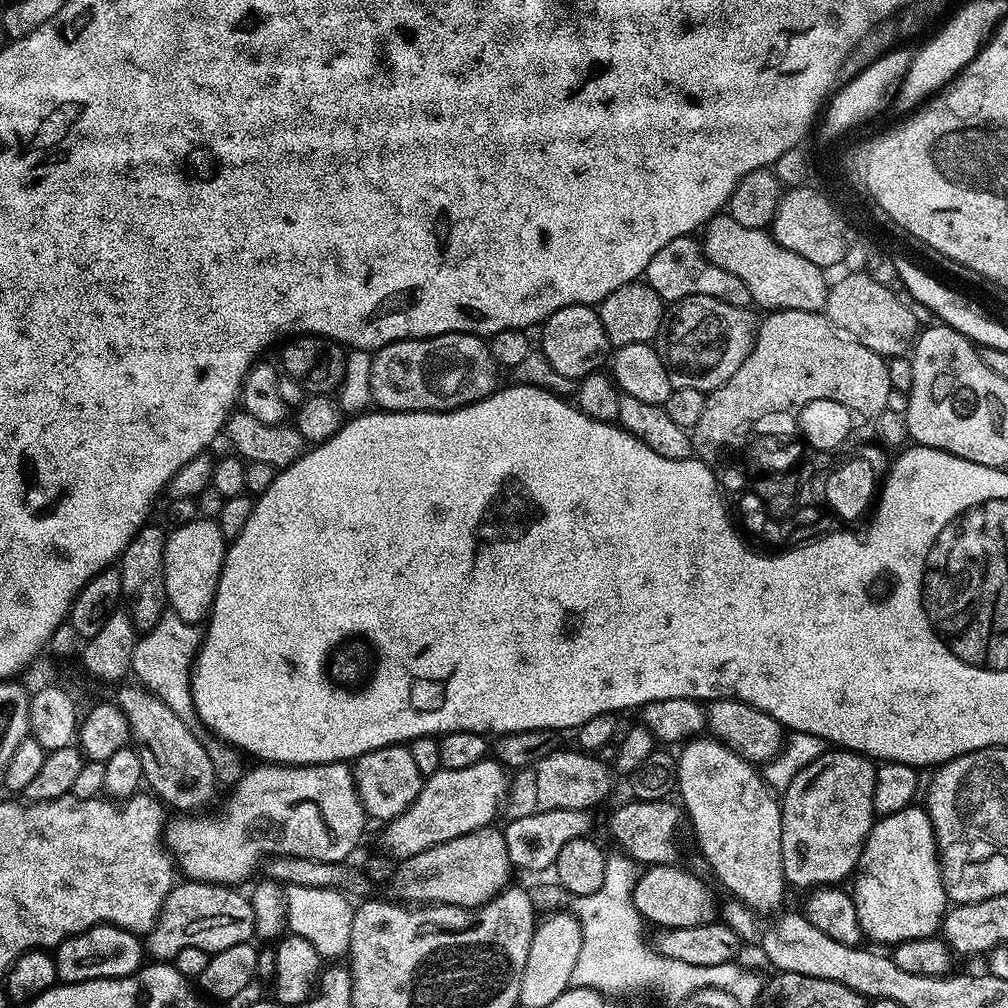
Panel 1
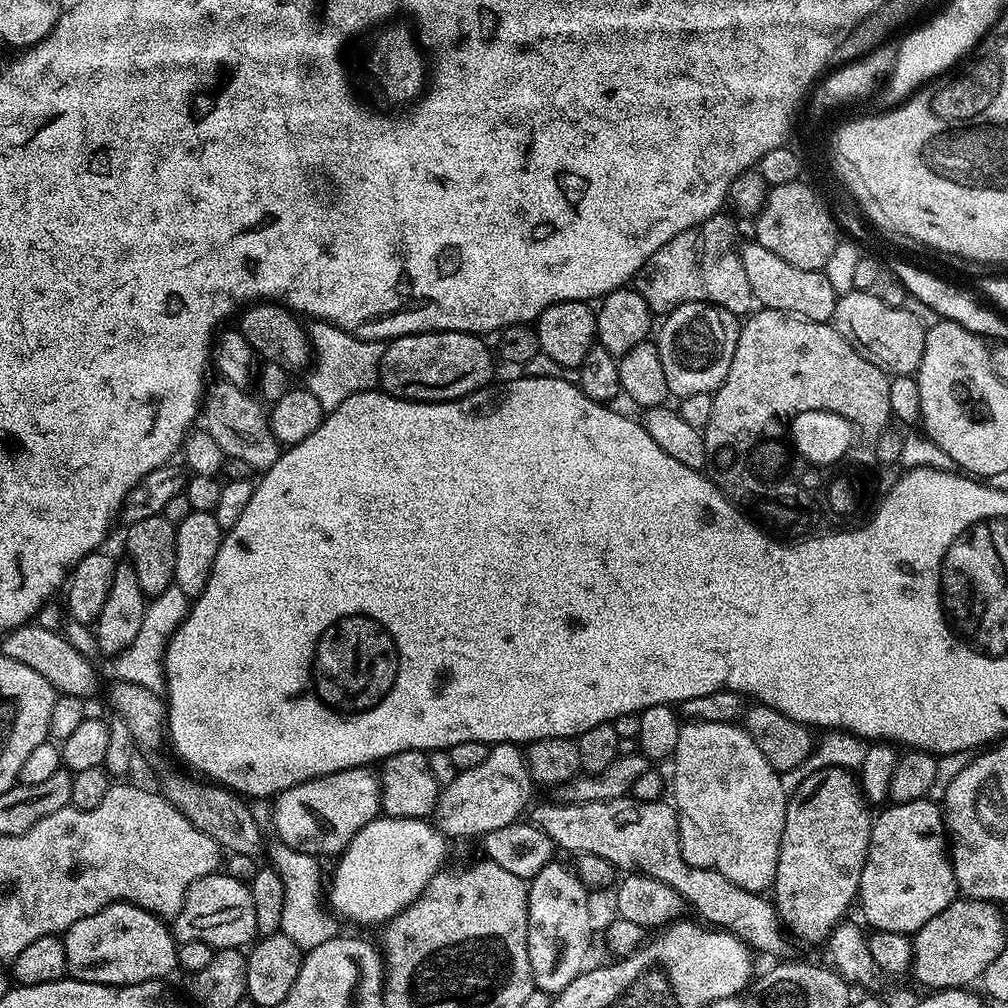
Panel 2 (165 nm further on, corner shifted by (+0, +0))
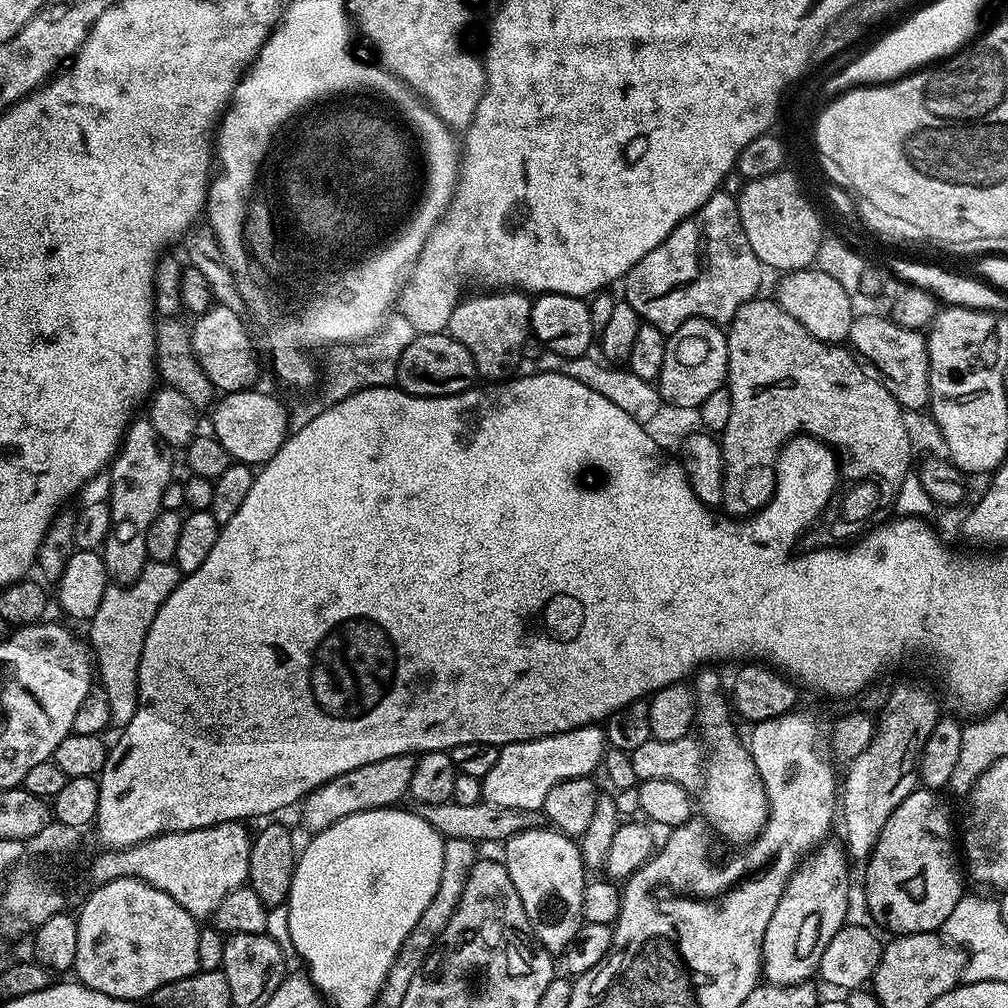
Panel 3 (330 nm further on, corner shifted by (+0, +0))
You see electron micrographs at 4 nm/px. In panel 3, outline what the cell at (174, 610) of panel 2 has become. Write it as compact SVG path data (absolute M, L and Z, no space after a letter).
M153 560L133 584L109 586L87 625L87 639L94 653L94 668L98 673L98 688L106 702L110 702L113 725L128 724L138 710L138 666L142 658L142 646L154 622L154 614L158 614L160 604L170 598L181 579L182 573L175 563Z

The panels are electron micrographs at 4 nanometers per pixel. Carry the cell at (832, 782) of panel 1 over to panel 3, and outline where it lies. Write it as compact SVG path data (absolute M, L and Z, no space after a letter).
M829 838L815 849L811 854L800 861L794 874L786 882L786 890L782 890L782 898L778 898L778 910L770 918L766 926L766 934L762 938L760 947L760 967L762 976L767 983L790 986L811 981L817 975L822 958L822 950L830 944L830 938L838 934L838 930L844 927L848 916L848 864L850 857L844 851L843 843L834 842Z

